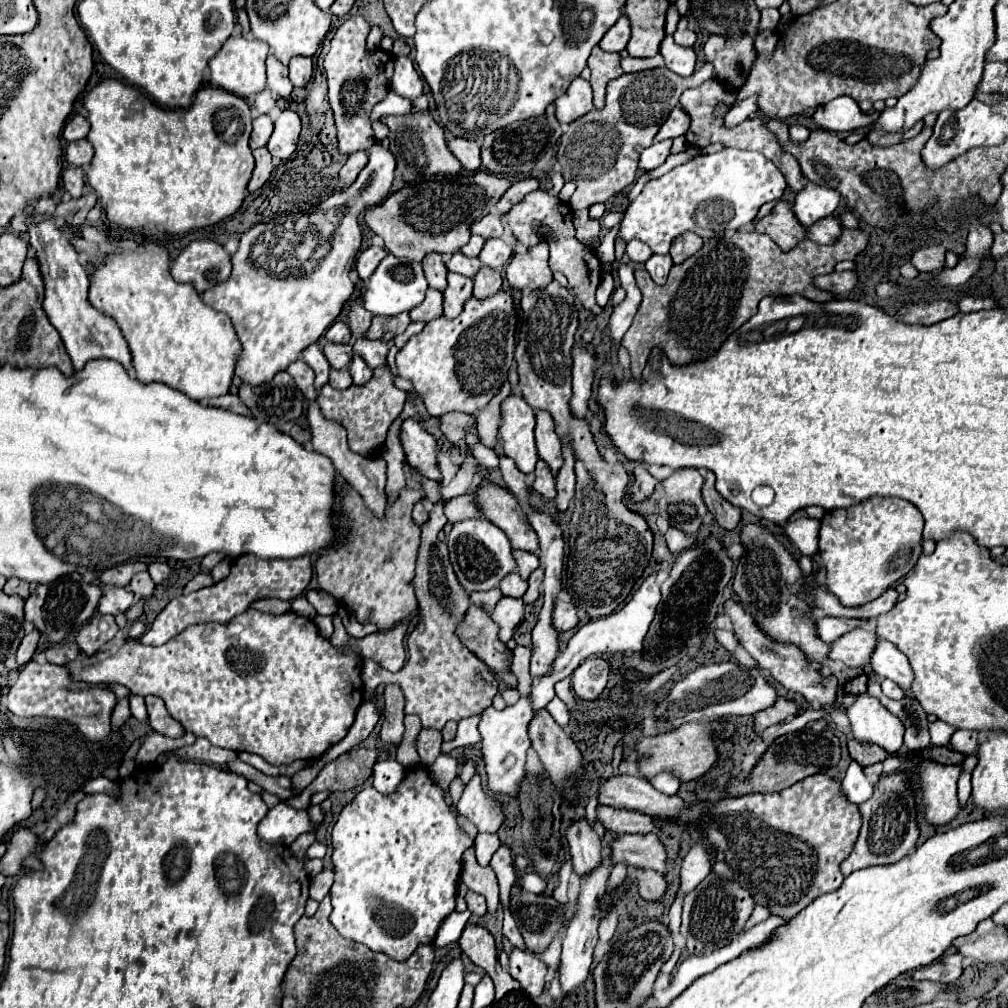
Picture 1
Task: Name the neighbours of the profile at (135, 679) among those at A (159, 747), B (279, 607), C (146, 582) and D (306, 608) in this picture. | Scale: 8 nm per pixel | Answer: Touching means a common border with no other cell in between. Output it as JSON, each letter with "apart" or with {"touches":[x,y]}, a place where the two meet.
{"A":{"touches":[191,733]},"B":{"touches":[269,612]},"C":"apart","D":{"touches":[301,615]}}

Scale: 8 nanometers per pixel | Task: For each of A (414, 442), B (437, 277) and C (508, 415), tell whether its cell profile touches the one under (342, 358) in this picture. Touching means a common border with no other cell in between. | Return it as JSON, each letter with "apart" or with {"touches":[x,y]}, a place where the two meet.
{"A":"apart","B":"apart","C":"apart"}

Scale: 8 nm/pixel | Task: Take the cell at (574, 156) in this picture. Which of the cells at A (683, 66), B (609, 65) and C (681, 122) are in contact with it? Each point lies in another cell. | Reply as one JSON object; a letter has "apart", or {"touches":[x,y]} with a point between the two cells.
{"A":{"touches":[677,74]},"B":{"touches":[605,91]},"C":{"touches":[663,122]}}

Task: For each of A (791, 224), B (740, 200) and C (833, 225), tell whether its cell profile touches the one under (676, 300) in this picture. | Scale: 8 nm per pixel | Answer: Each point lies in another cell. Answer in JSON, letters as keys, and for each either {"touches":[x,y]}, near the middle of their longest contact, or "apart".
{"A":{"touches":[776,243]},"B":{"touches":[724,234]},"C":{"touches":[826,243]}}

